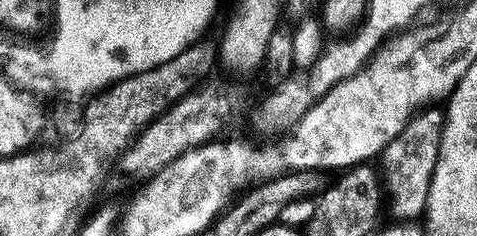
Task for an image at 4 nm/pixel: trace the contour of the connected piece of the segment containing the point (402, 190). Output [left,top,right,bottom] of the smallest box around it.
[380,108,444,220]

